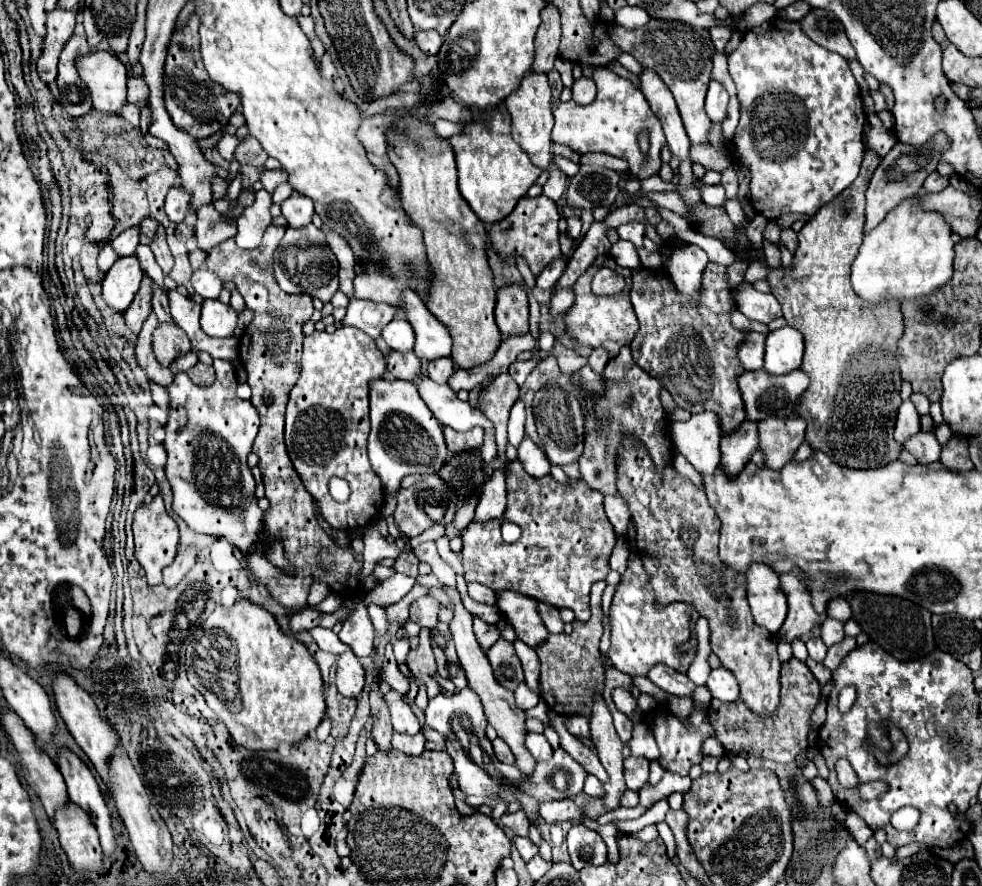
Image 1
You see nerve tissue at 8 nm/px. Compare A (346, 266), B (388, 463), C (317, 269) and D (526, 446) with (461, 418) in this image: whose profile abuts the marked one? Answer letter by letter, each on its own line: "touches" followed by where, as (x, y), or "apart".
A: apart
B: touches (425, 403)
C: apart
D: apart

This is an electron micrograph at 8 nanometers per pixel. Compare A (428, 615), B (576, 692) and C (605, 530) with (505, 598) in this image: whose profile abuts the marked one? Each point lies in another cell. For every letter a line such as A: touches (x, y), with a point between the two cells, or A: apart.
A: apart
B: touches (542, 642)
C: touches (520, 593)

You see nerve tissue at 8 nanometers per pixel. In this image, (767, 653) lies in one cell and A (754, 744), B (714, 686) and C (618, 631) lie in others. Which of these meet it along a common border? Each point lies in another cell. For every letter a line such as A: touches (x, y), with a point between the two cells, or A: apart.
A: touches (778, 704)
B: touches (735, 679)
C: touches (653, 587)

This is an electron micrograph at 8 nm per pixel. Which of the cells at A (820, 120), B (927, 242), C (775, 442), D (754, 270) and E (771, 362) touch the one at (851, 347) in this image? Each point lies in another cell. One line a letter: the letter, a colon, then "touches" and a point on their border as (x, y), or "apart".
A: touches (845, 187)
B: touches (852, 286)
C: touches (805, 422)
D: touches (766, 269)
E: touches (803, 340)

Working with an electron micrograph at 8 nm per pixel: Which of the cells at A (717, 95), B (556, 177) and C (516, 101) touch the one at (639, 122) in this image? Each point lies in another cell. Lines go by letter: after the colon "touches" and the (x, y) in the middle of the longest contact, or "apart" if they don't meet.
A: apart
B: apart
C: touches (553, 123)

